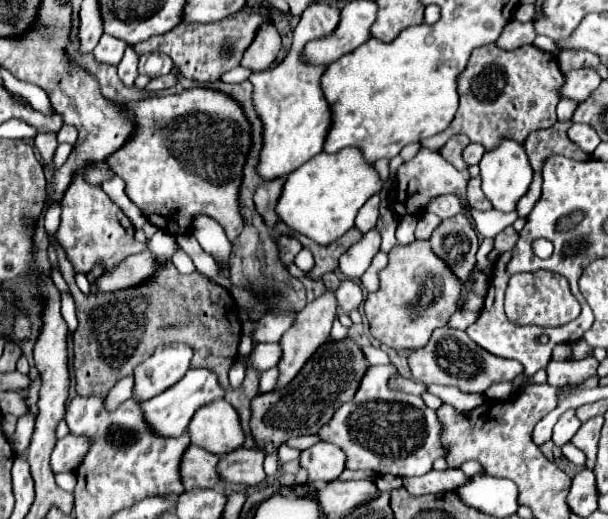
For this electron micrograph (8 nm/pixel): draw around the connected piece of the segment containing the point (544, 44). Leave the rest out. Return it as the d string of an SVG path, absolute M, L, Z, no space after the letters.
M538 35L538 37L536 37L534 45L536 45L538 49L542 49L542 51L552 53L552 55L558 55L558 53L560 53L560 51L558 51L558 43L556 43L556 41L552 41L552 39L546 39L546 37L542 37L542 35Z

